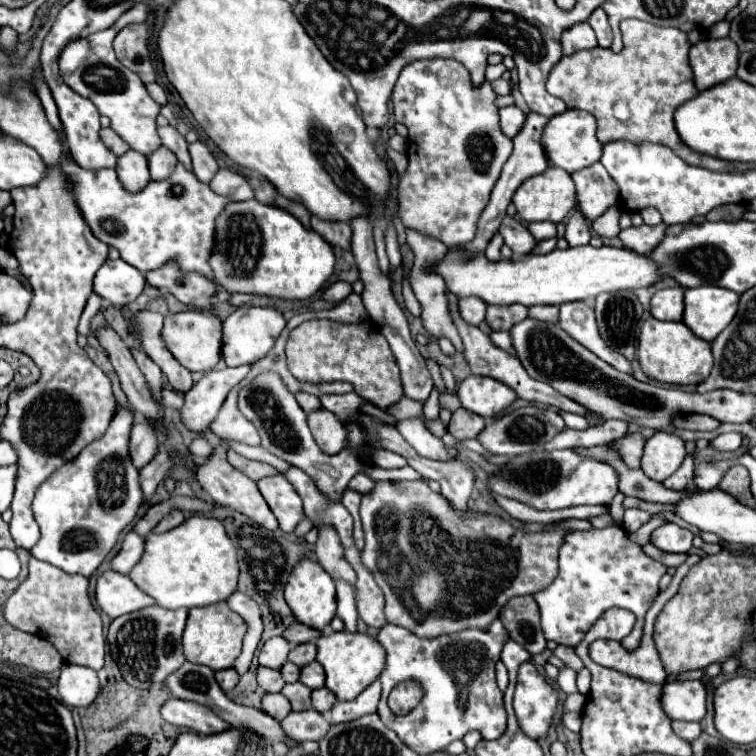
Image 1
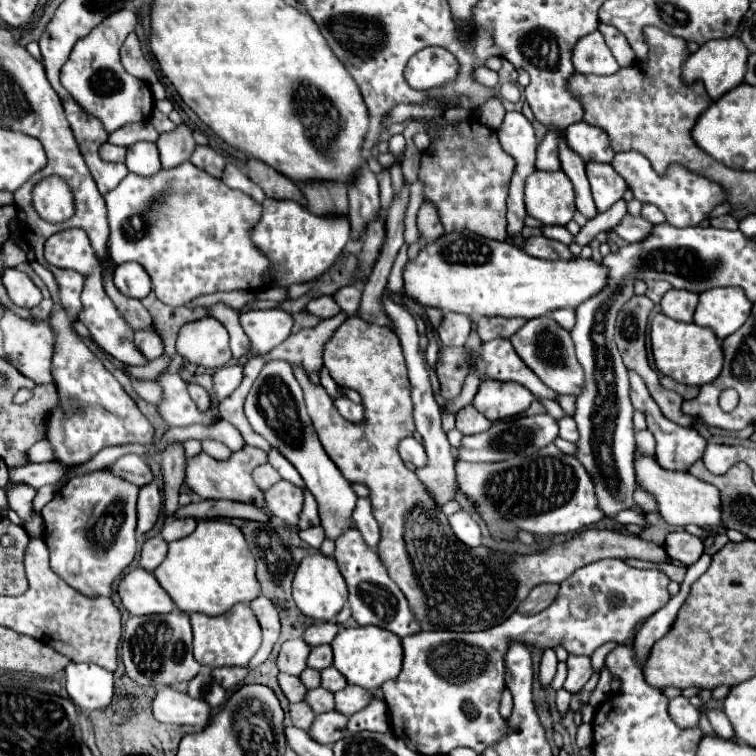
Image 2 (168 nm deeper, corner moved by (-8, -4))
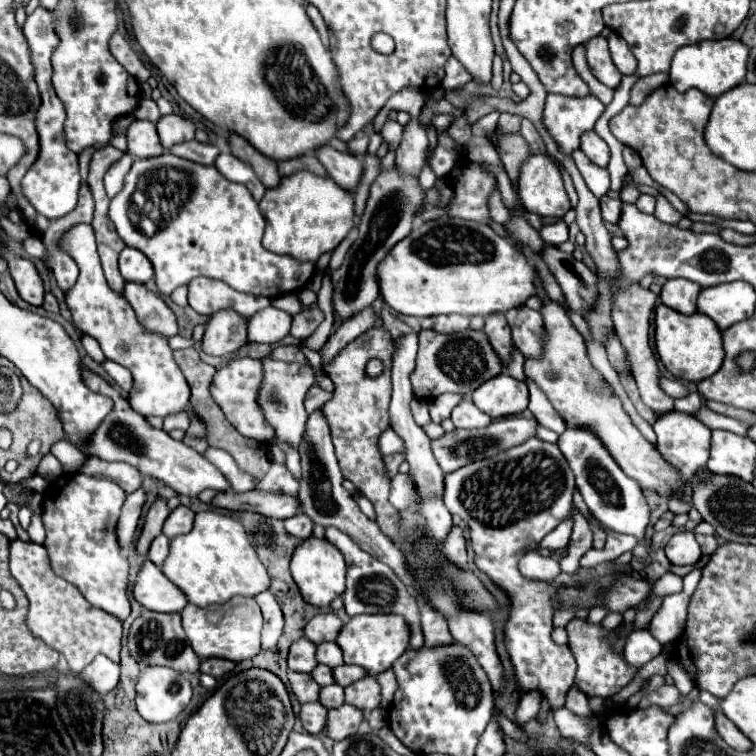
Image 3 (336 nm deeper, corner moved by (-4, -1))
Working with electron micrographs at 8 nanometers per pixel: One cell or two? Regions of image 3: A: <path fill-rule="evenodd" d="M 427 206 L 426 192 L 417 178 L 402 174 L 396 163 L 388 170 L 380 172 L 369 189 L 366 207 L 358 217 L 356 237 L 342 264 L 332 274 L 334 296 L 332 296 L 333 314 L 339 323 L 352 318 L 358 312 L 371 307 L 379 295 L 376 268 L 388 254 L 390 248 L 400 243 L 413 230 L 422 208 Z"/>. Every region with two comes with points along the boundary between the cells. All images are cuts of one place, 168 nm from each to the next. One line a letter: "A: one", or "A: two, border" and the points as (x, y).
A: one

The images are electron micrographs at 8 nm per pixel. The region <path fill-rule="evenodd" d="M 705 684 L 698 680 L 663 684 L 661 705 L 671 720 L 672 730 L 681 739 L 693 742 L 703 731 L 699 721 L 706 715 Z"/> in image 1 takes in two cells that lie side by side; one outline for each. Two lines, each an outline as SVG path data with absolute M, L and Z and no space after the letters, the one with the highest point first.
M698 680L666 682L661 705L670 720L699 722L707 712L706 692L705 684Z
M671 720L671 726L676 735L688 742L693 742L703 733L700 722L696 721Z

